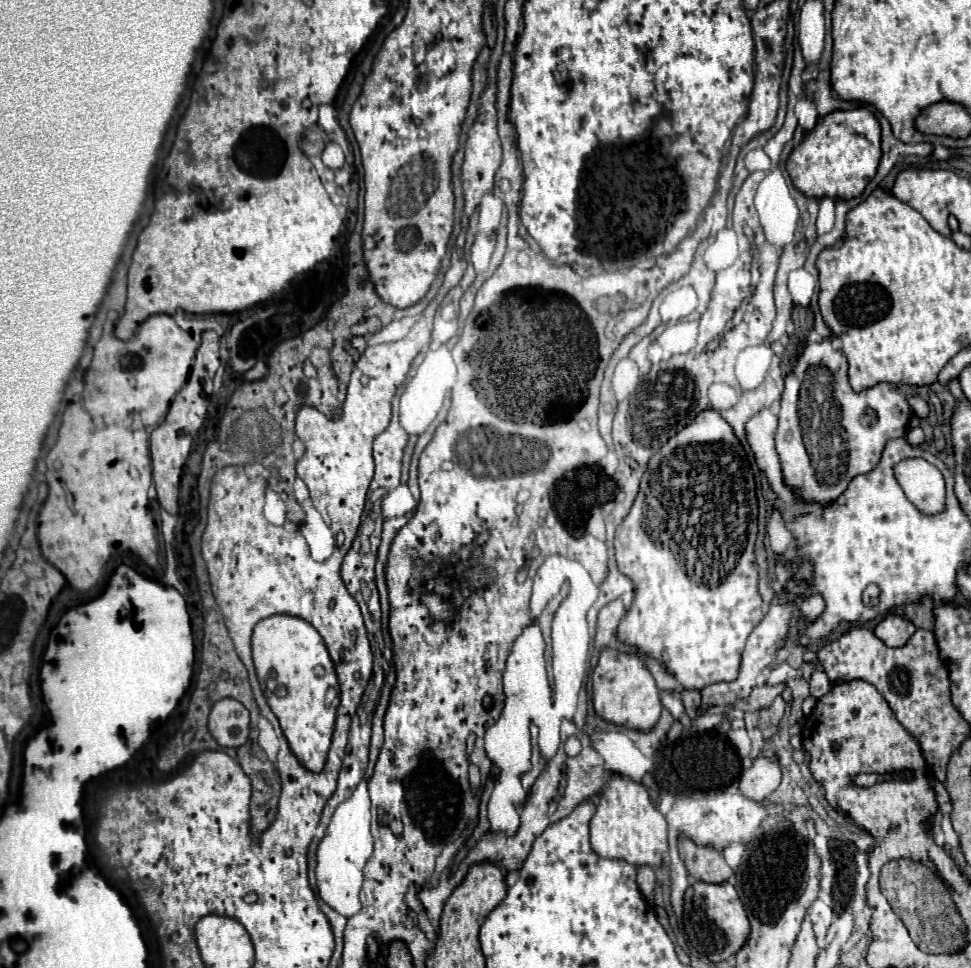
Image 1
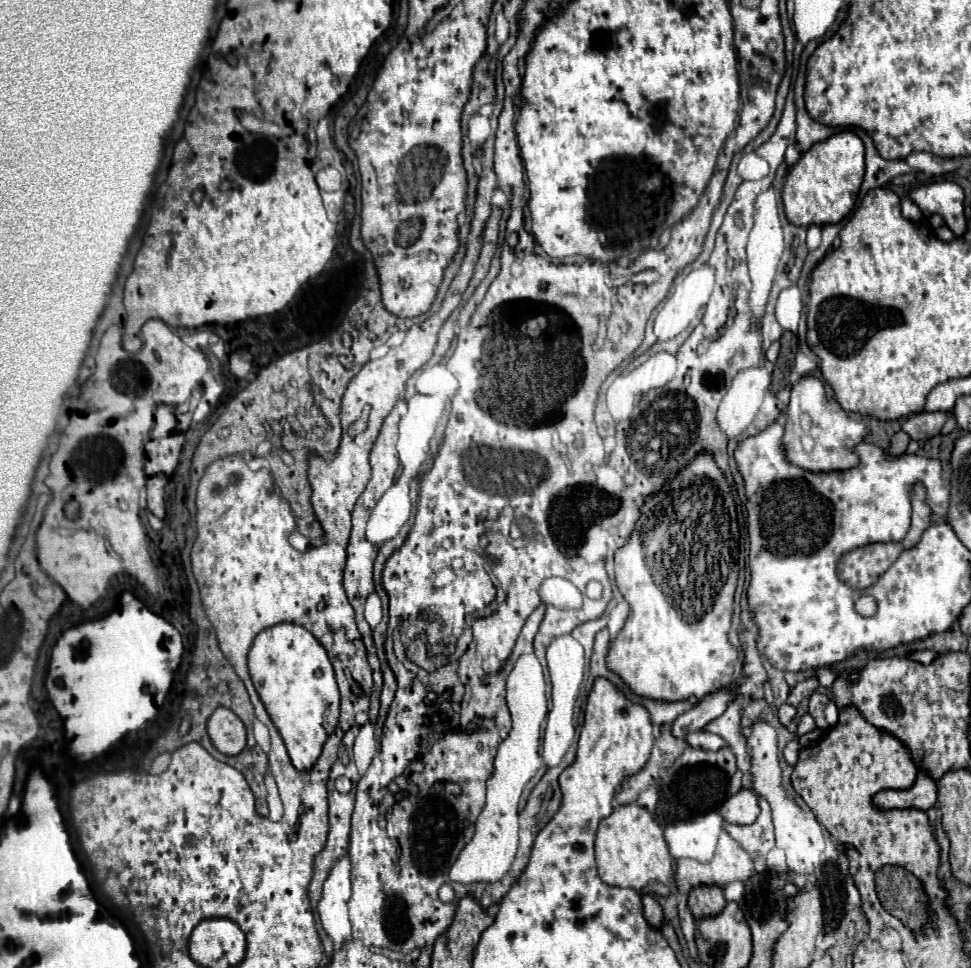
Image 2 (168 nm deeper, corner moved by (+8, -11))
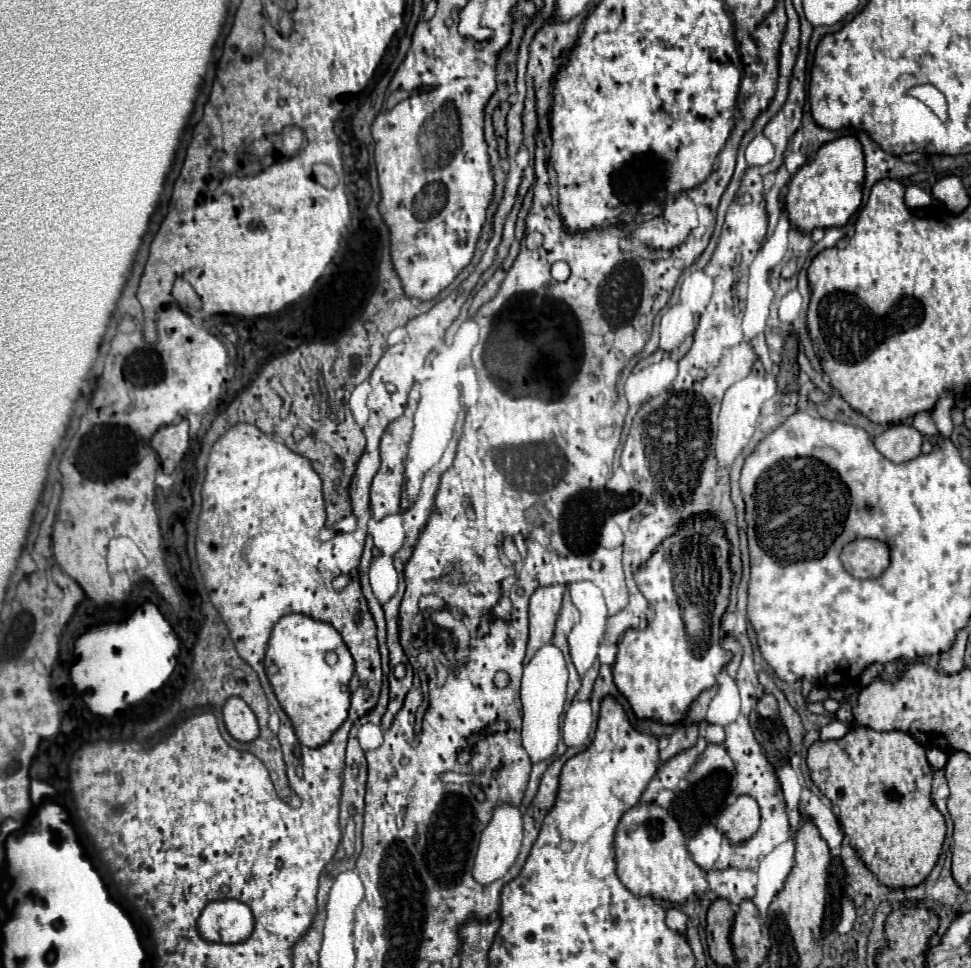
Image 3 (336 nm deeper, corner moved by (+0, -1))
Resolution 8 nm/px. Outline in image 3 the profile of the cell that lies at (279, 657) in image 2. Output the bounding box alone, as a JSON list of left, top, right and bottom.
[266,613,354,747]

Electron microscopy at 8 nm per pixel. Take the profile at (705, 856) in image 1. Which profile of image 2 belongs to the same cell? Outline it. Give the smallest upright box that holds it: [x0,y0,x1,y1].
[688,885,726,921]

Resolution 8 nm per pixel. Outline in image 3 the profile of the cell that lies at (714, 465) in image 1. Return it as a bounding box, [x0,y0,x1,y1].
[612,513,732,725]

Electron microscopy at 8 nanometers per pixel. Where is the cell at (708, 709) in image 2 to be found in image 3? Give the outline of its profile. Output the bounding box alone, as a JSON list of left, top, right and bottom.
[660,725,698,763]

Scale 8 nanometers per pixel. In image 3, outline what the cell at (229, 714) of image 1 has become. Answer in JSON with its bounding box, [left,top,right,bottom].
[224,697,258,741]

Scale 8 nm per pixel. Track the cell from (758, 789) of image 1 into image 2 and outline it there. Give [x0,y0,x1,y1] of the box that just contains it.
[720,789,760,825]

